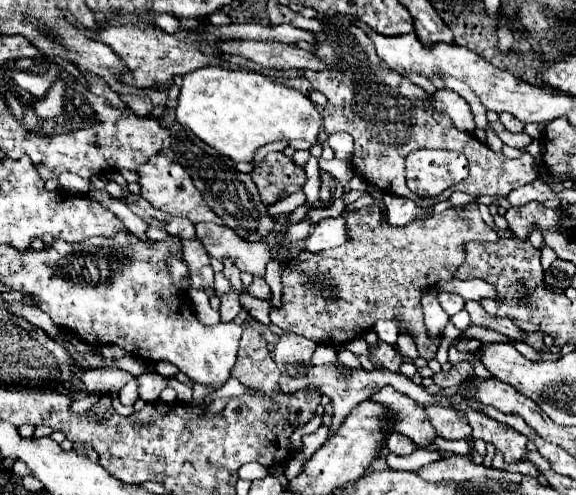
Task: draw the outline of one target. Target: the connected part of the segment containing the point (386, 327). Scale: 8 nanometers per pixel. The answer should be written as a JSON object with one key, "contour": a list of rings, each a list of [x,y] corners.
{"contour":[[[397,316],[391,320],[380,319],[373,325],[375,331],[383,342],[389,345],[395,345],[399,336],[399,324],[402,320],[401,316]]]}

